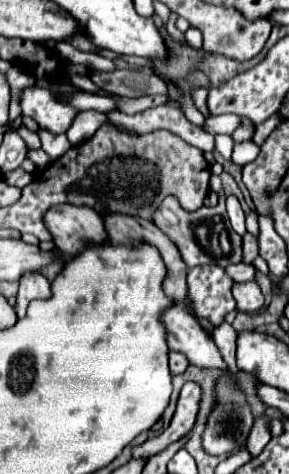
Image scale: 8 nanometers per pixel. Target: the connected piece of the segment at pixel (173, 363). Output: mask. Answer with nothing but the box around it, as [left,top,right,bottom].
[170,351,188,375]

